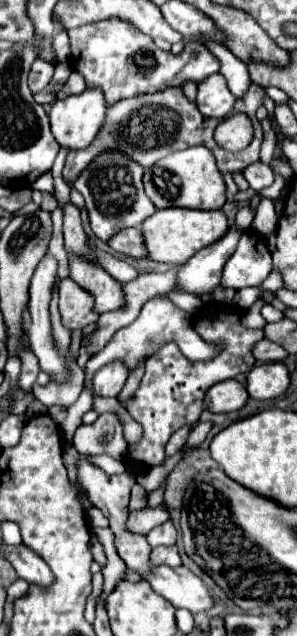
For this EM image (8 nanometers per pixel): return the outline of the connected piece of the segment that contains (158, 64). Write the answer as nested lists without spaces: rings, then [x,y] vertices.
[[[107,19],[101,23],[91,23],[85,27],[77,27],[69,31],[71,39],[71,67],[83,75],[87,87],[99,87],[105,95],[107,107],[115,105],[121,99],[129,99],[141,93],[153,93],[153,91],[163,91],[165,87],[181,87],[185,81],[201,83],[205,77],[213,75],[219,71],[217,57],[201,43],[189,43],[178,55],[171,52],[159,51],[159,47],[153,43],[153,39],[145,39],[145,35],[139,35],[139,31],[133,31],[129,23],[121,23],[119,19]]]

